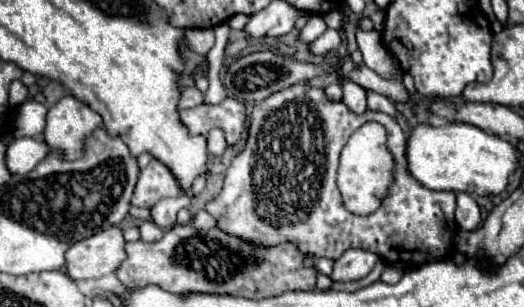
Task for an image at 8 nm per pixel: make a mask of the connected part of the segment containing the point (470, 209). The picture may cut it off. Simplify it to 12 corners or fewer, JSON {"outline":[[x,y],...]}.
{"outline":[[456,193],[456,223],[474,231],[482,217],[468,193]]}

